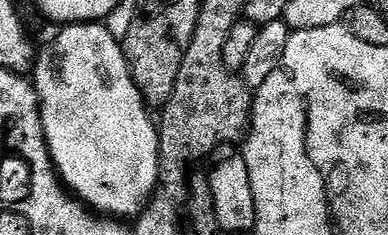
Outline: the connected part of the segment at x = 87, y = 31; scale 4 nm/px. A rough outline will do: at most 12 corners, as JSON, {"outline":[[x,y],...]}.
{"outline":[[69,24],[33,69],[62,182],[138,217],[159,130],[122,43]]}

